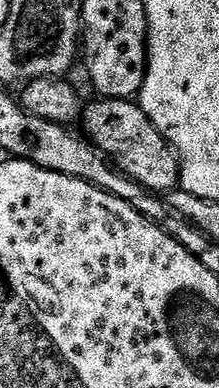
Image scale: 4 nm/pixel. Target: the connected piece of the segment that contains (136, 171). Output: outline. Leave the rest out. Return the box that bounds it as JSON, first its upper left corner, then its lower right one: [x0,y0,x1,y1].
[81,98,179,194]

